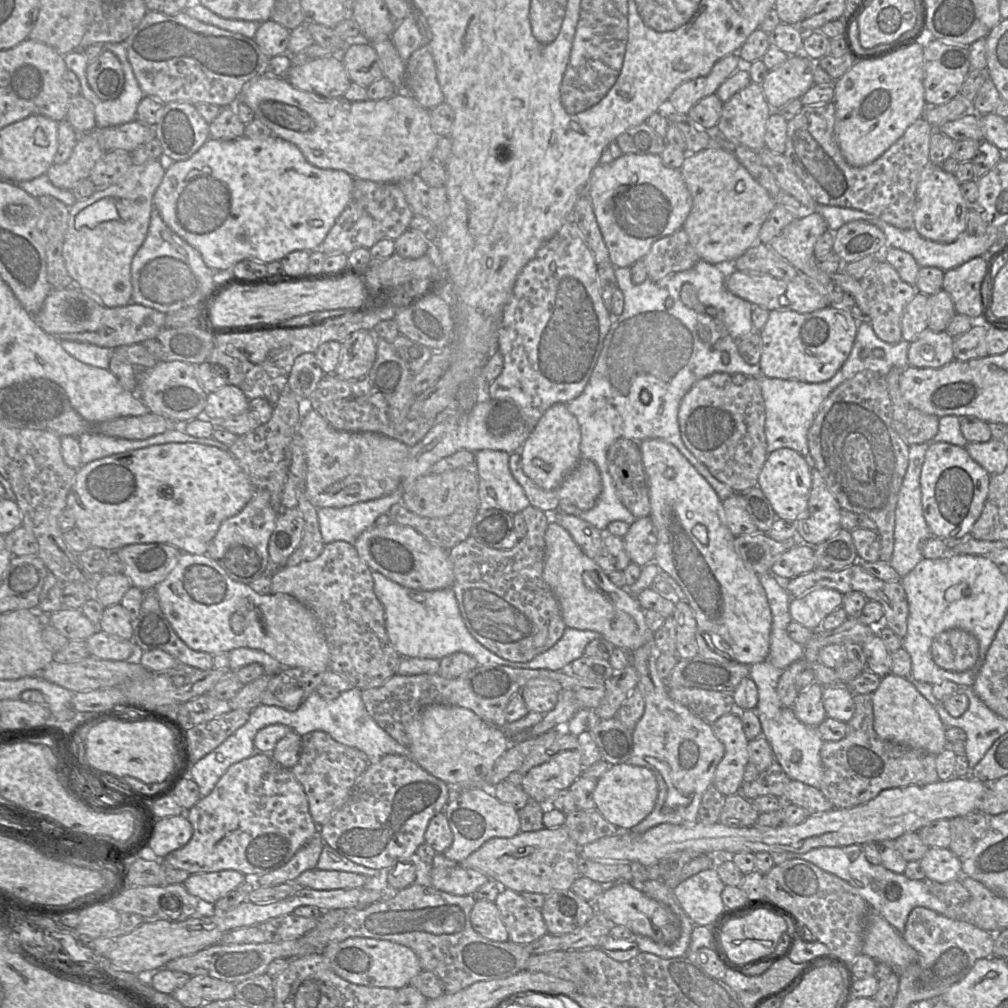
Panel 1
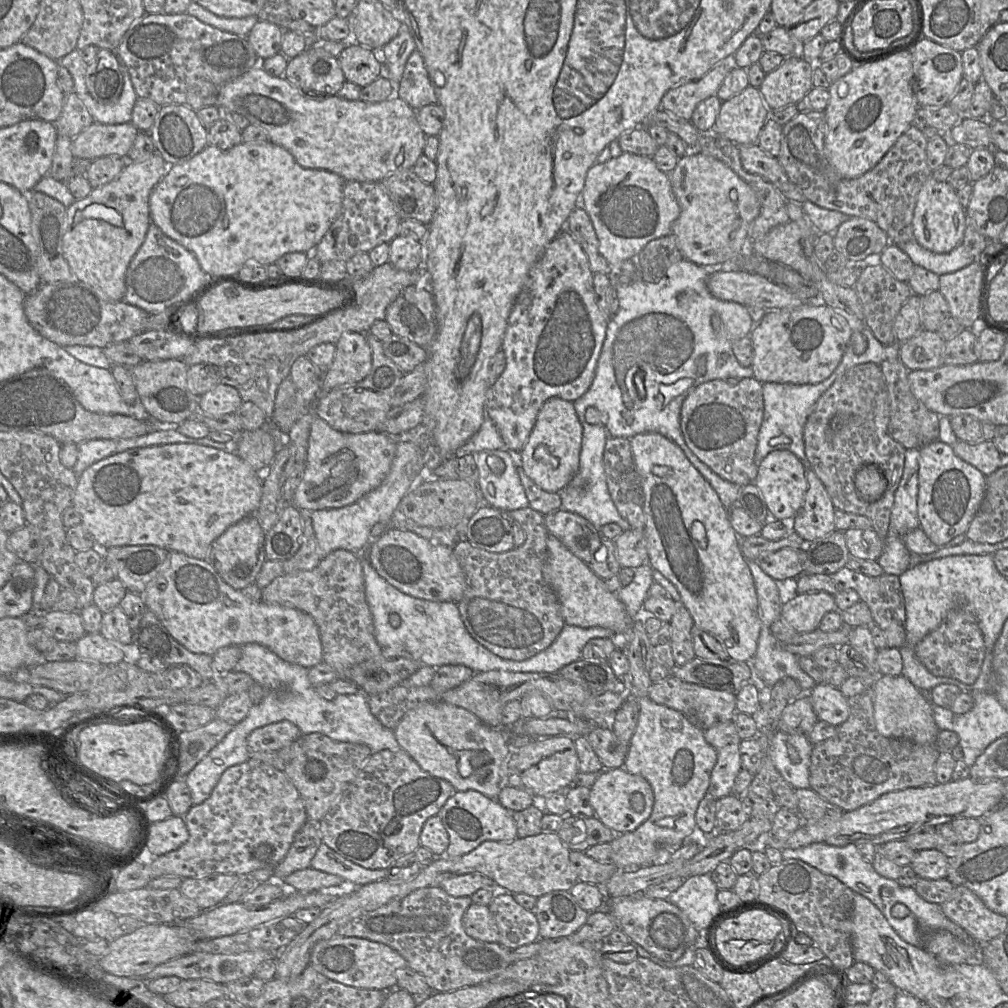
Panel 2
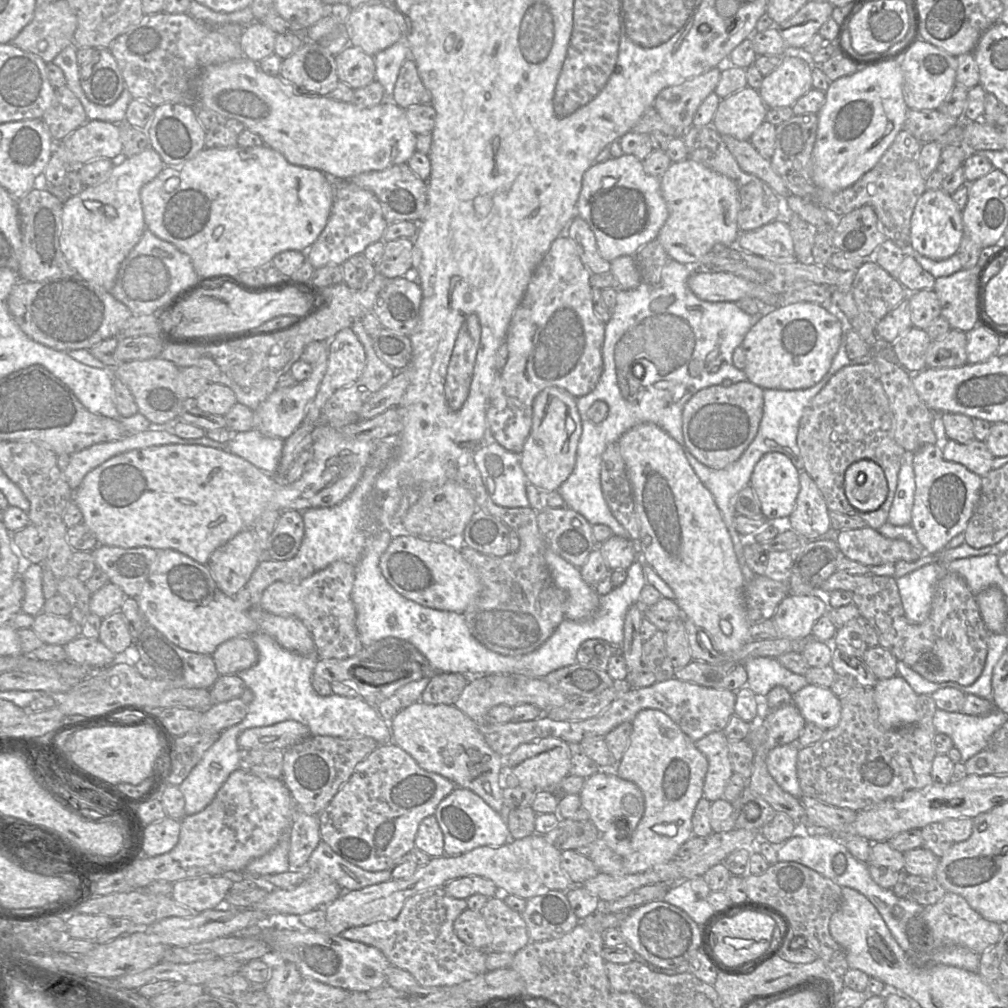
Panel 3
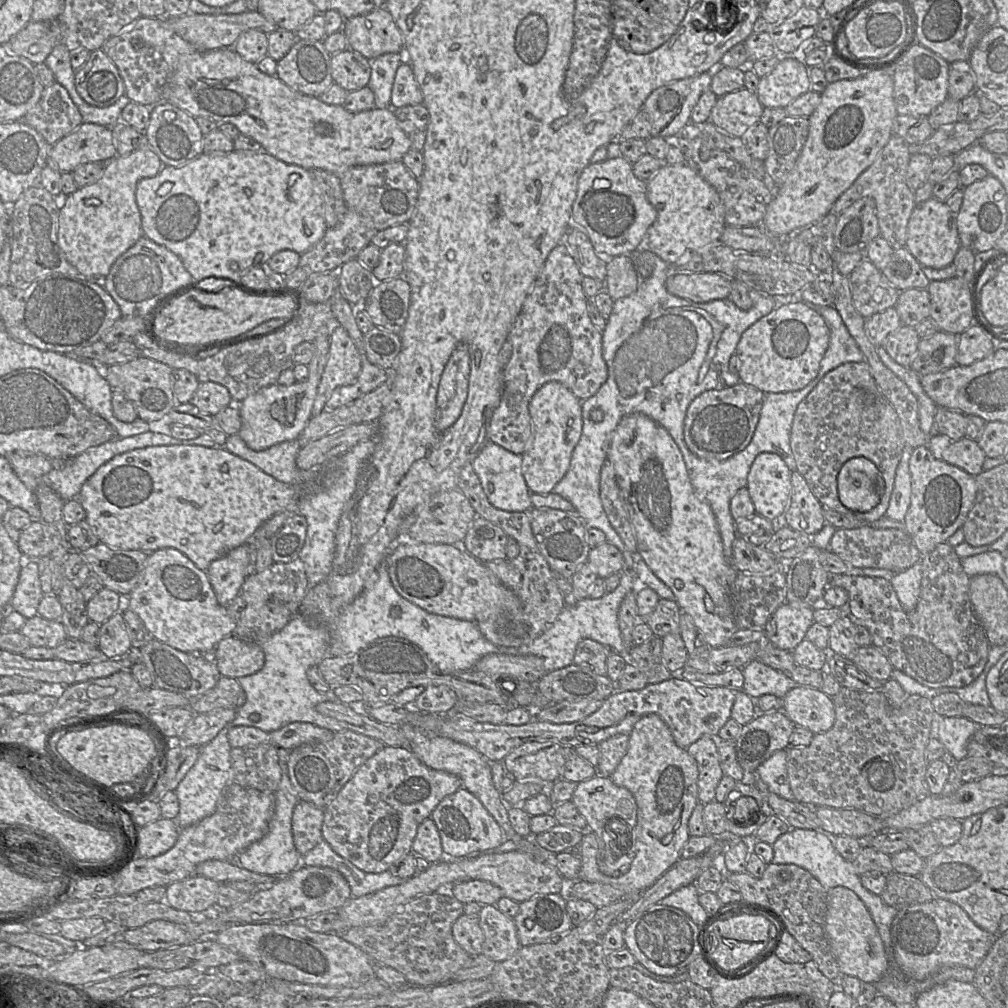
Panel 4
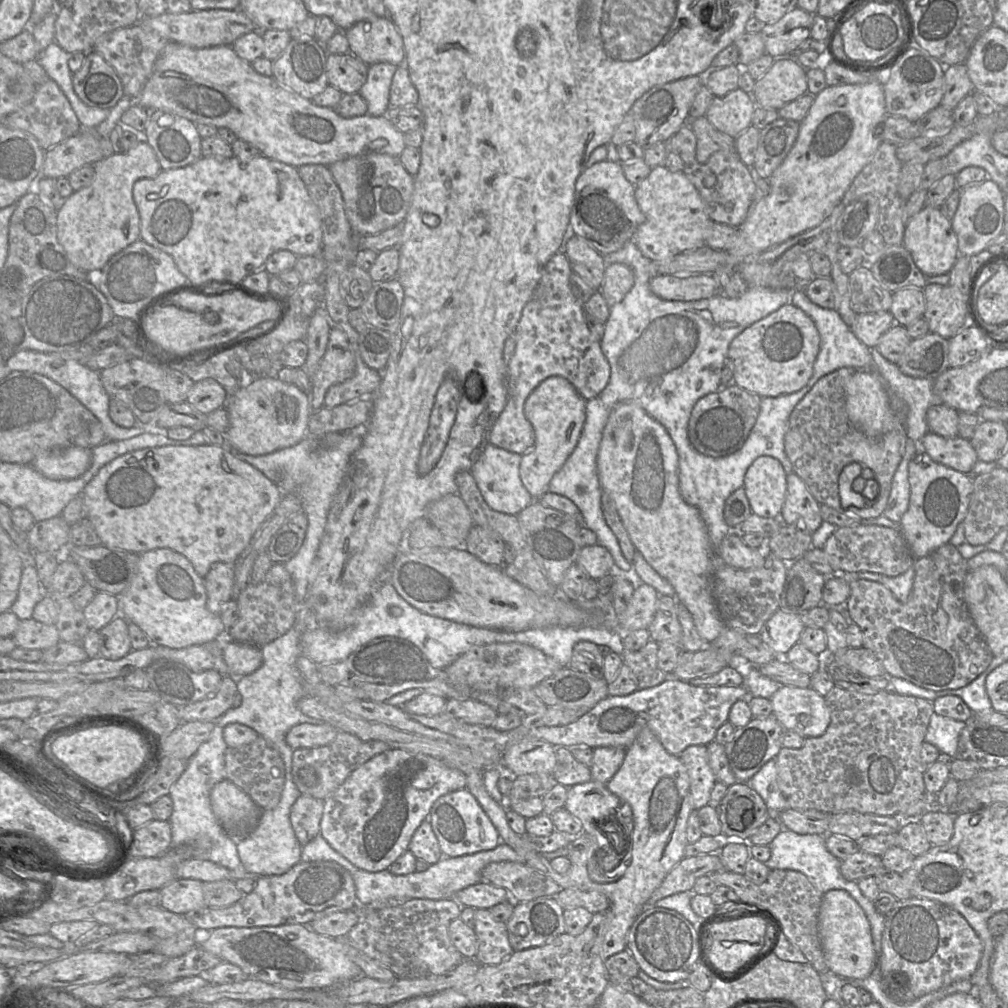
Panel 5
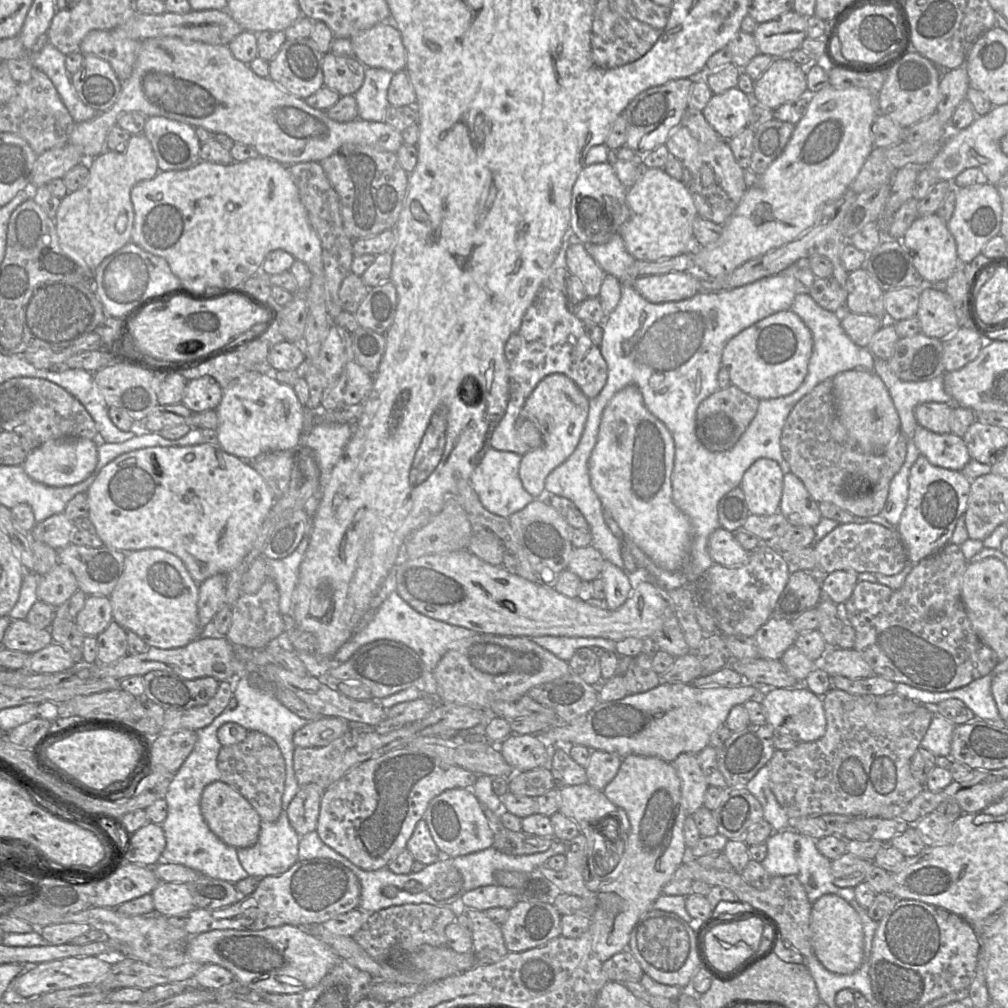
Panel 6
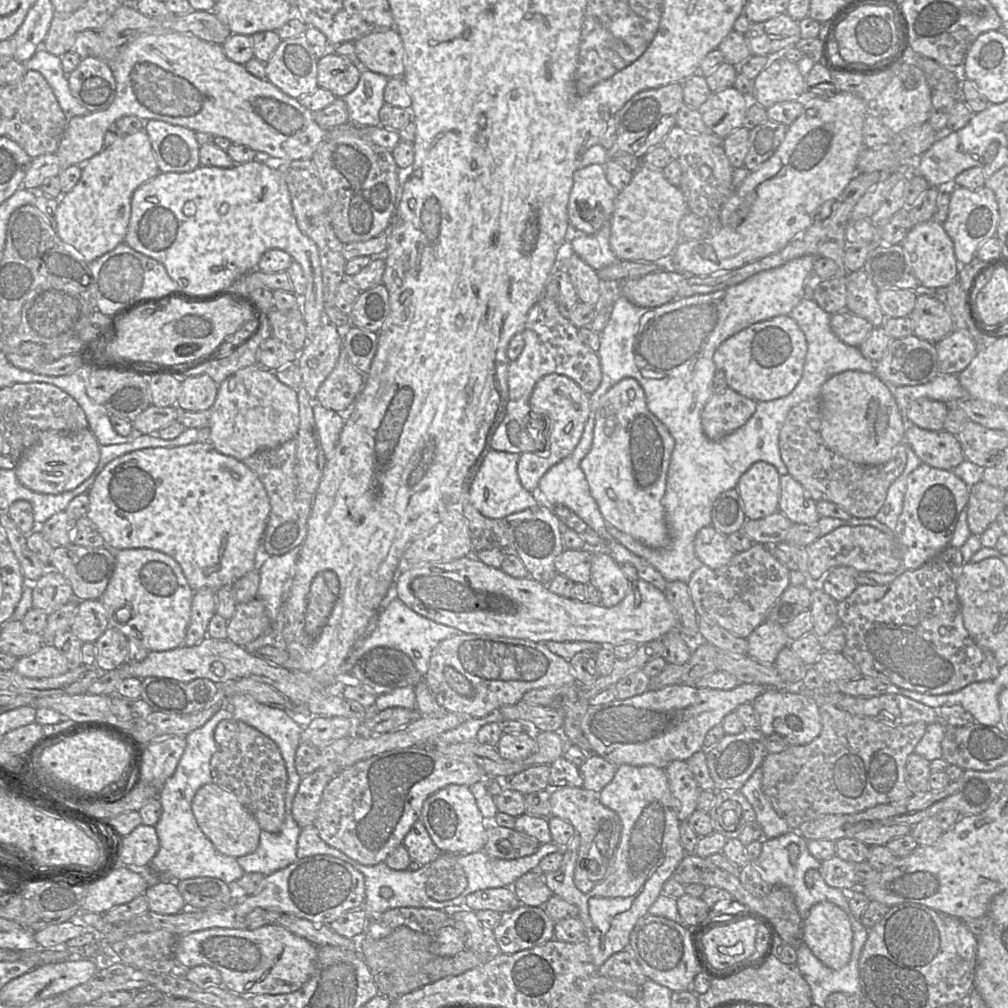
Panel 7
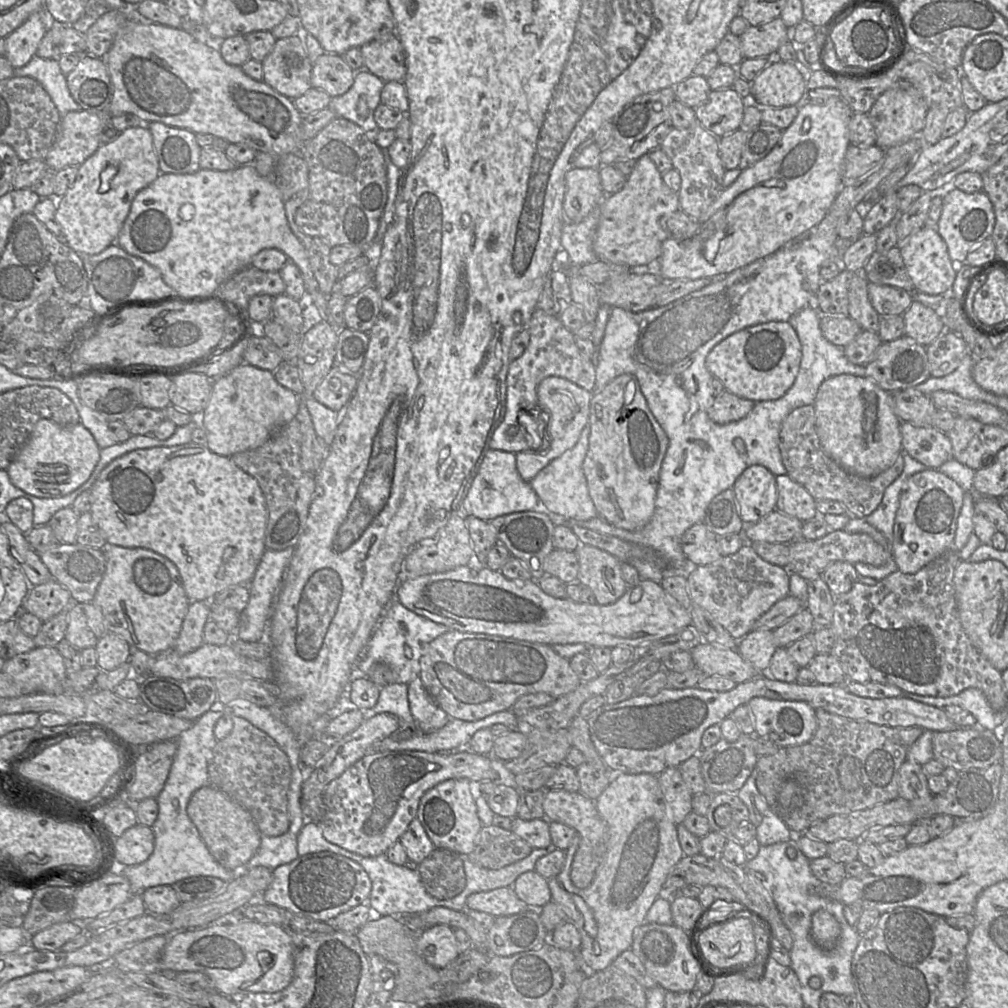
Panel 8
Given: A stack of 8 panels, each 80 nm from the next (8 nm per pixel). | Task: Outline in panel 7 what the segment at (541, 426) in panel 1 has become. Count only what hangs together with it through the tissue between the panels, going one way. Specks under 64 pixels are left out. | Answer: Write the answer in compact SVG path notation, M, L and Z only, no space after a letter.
M552 373L546 375L536 383L531 393L529 404L532 414L540 418L545 423L545 425L542 426L543 431L545 430L545 427L547 427L548 429L549 448L547 447L546 450L543 450L542 452L524 452L520 454L517 464L517 473L521 485L524 489L529 492L538 491L538 484L543 475L552 466L554 466L573 452L580 441L585 424L589 418L589 396L590 395L587 394L574 380L561 374Z

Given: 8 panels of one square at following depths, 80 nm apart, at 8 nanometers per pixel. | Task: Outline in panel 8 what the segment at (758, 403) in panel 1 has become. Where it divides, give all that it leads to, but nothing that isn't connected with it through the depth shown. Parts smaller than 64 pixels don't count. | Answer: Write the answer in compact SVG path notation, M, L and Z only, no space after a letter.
M727 390L714 397L709 408L709 418L720 425L745 418L754 408L755 402L739 397Z

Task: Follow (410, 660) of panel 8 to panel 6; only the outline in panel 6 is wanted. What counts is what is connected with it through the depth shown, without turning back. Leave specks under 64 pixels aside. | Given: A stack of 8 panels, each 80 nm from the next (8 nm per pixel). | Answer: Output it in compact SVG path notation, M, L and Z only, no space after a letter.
M395 591L379 606L374 617L331 657L335 662L345 662L362 646L380 639L403 643L413 649L429 671L433 671L443 655L460 640L467 640L477 633L460 626L451 625L425 616L407 604Z

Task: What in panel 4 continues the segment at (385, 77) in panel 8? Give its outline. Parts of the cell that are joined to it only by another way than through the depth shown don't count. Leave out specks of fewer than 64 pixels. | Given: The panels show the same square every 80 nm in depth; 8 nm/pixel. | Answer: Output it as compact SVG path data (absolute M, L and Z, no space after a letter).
M385 7L346 19L342 31L347 39L348 48L369 60L386 53L403 52L403 35Z

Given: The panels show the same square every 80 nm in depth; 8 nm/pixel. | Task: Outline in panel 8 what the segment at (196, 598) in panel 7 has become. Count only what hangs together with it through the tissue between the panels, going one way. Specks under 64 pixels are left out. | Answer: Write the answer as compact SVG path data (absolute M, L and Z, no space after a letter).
M191 602L184 618L180 634L173 649L170 651L184 655L195 651L204 644L204 627L210 616L210 602Z

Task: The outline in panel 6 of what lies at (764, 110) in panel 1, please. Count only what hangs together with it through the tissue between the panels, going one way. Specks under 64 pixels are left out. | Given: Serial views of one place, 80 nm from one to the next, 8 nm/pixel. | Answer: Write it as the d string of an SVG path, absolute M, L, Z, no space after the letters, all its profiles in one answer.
M735 87L713 94L702 114L722 139L729 140L747 127L754 104L751 95Z

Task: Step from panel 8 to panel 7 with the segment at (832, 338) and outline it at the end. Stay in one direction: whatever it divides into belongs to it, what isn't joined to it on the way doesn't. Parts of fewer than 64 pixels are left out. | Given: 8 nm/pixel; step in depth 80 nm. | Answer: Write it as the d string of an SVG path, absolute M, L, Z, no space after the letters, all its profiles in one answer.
M848 310L831 314L830 327L842 342L854 347L859 347L874 328L869 321Z

